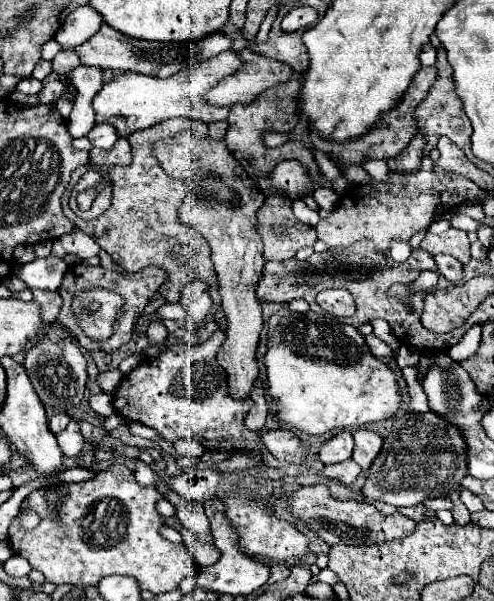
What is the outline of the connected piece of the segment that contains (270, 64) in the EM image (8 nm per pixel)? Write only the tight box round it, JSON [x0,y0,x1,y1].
[207,50,293,106]

